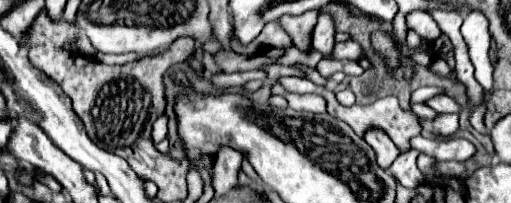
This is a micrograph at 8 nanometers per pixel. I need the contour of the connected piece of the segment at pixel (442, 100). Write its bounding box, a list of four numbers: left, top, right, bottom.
[424,94,462,114]

